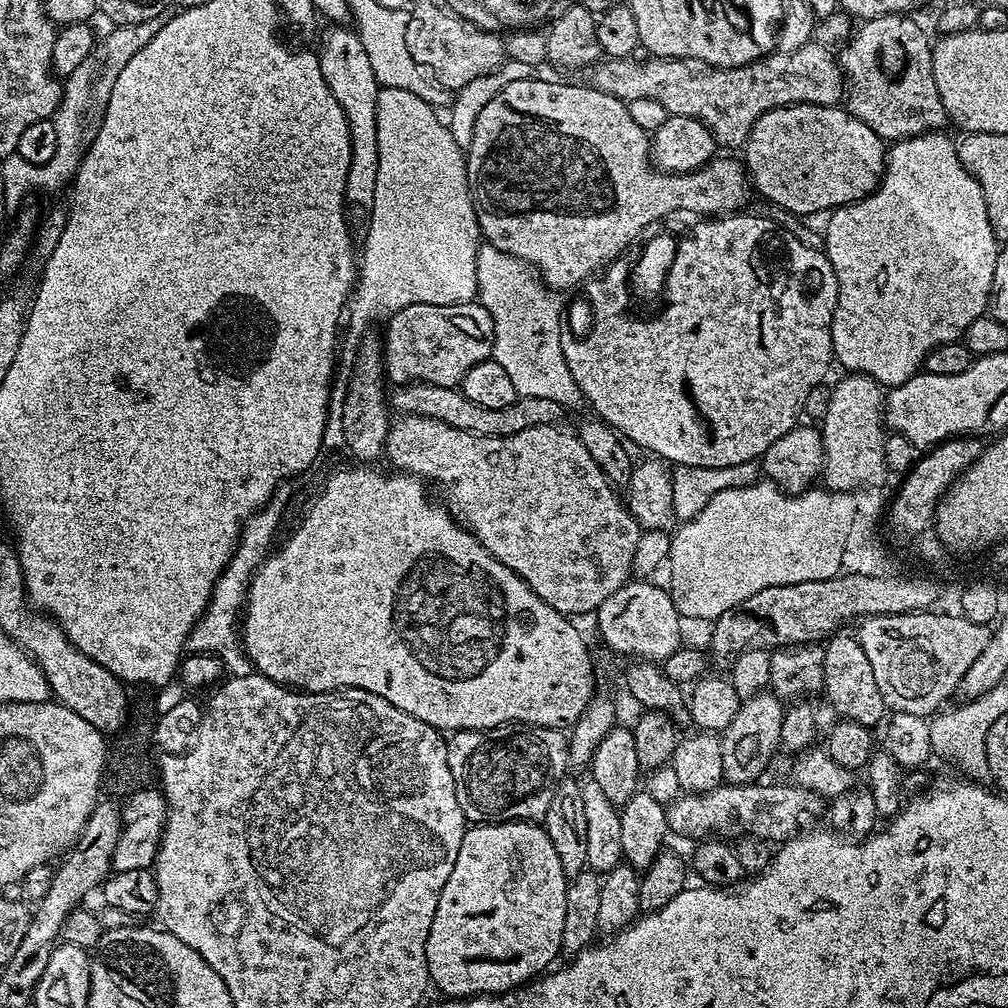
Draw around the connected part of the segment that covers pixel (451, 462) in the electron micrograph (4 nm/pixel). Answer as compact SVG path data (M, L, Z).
M404 414L399 419L400 421L396 420L391 425L386 443L387 459L392 459L392 464L396 467L393 469L403 470L405 473L423 478L425 481L433 480L444 491L445 501L443 500L443 503L451 509L455 519L475 536L476 541L492 557L505 564L511 572L517 572L538 594L538 598L542 598L542 602L554 606L554 610L564 613L569 618L577 618L576 616L582 615L583 612L595 613L596 608L602 606L602 602L606 602L606 598L610 598L610 594L614 594L614 590L623 588L625 584L629 583L630 577L633 575L632 563L634 562L635 547L638 545L642 529L634 517L629 514L625 501L621 497L620 500L616 497L617 489L604 477L598 462L594 462L594 458L590 458L590 450L586 450L586 446L582 446L579 435L572 433L571 436L570 433L563 432L560 426L539 424L513 436L478 436L475 432L458 430L446 422L438 422L429 416Z

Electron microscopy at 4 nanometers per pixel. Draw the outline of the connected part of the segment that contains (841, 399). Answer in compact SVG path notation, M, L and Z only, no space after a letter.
M844 374L837 382L836 389L828 400L824 426L822 425L825 448L822 480L825 480L823 483L829 489L838 492L858 489L872 482L880 471L885 471L884 397L881 385L871 376Z

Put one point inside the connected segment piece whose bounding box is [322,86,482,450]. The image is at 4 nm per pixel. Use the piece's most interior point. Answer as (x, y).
(421, 246)

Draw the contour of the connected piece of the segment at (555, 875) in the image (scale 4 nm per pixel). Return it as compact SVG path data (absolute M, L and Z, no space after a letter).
M507 820L501 824L472 824L458 846L458 858L454 858L454 870L450 870L450 878L446 878L446 886L442 886L442 894L438 894L438 910L434 910L434 922L430 922L430 934L426 938L426 966L429 981L438 991L444 992L448 998L465 996L494 996L502 992L511 992L530 980L537 979L545 970L553 967L552 959L561 955L562 925L566 923L566 890L569 877L564 875L562 862L558 862L558 854L554 851L554 842L546 834L539 823L531 820Z

